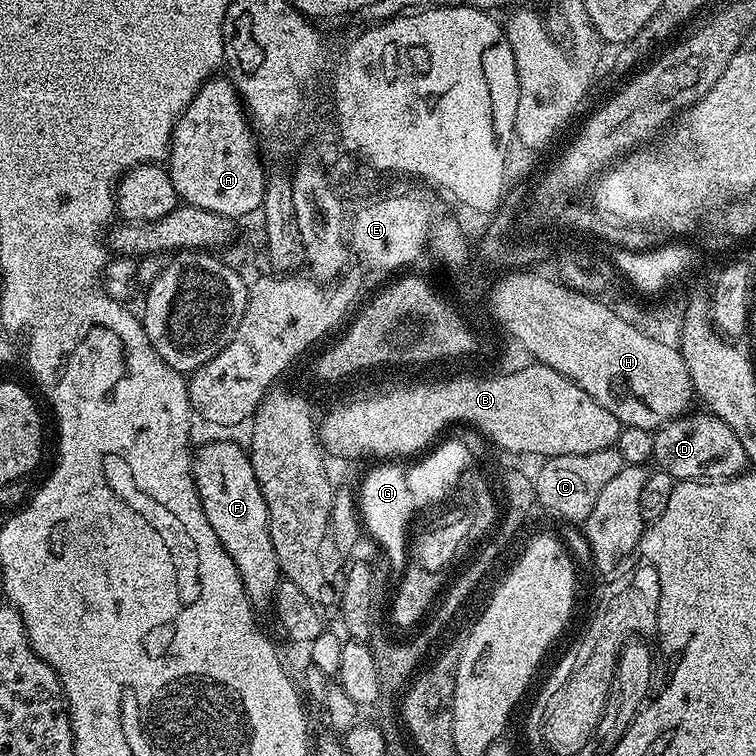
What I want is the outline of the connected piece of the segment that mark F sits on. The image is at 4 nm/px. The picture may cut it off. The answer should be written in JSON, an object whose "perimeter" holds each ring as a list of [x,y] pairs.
{"perimeter":[[[212,440],[199,449],[195,449],[192,458],[192,477],[198,490],[198,498],[202,502],[202,510],[206,514],[206,522],[210,522],[210,530],[218,534],[218,542],[230,554],[238,574],[242,578],[242,586],[253,605],[260,606],[273,599],[276,588],[280,585],[281,574],[278,558],[274,554],[274,542],[270,542],[270,526],[266,502],[262,498],[262,490],[258,486],[258,478],[254,478],[252,457],[243,447],[240,448],[232,440]]]}

